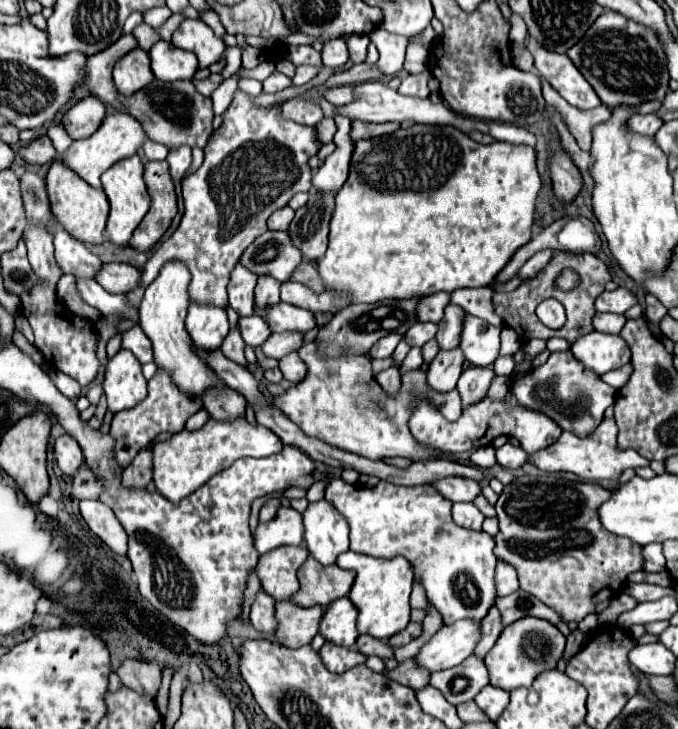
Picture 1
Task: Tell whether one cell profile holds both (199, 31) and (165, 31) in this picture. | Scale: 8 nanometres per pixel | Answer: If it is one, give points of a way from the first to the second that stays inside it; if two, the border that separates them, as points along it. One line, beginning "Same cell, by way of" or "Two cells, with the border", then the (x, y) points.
Two cells, with the border (171, 42), (172, 35), (176, 32), (176, 29), (179, 29), (179, 26), (187, 18)

